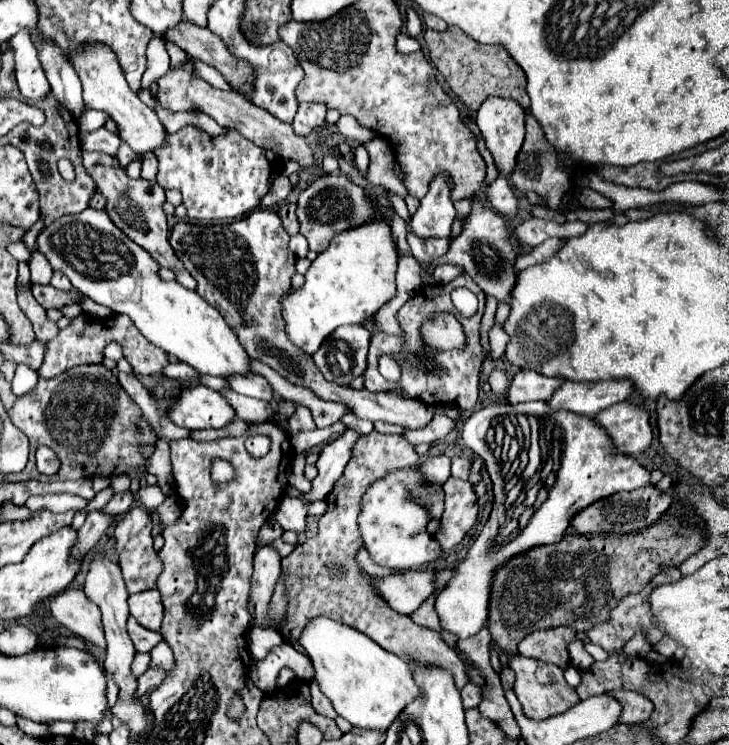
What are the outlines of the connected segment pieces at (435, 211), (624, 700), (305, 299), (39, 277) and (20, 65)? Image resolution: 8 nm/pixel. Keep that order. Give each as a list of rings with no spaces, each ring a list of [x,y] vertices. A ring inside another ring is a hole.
[[[437,176],[431,182],[427,196],[421,200],[419,210],[411,218],[411,232],[419,238],[443,238],[451,234],[455,208],[449,198],[449,176]]]
[[[615,690],[615,692],[607,692],[607,694],[613,696],[623,706],[623,712],[619,716],[621,724],[645,722],[653,712],[651,700],[647,700],[643,694],[637,694],[631,690]]]
[[[373,184],[365,190],[365,194],[379,210],[379,218],[369,220],[359,228],[349,228],[347,232],[335,234],[329,248],[313,260],[309,272],[305,274],[305,286],[299,290],[291,288],[289,296],[283,300],[287,336],[309,356],[319,350],[321,342],[337,326],[361,324],[395,296],[395,270],[399,248],[391,232],[387,188]]]
[[[35,252],[31,256],[29,268],[31,268],[31,284],[49,284],[51,282],[53,270],[51,270],[51,264],[47,264],[47,260],[43,260],[41,252]]]
[[[17,32],[8,40],[9,49],[15,52],[17,62],[17,82],[21,88],[21,94],[29,100],[39,100],[49,94],[49,84],[45,78],[45,72],[41,68],[41,62],[37,58],[37,50],[29,38],[29,32]]]

